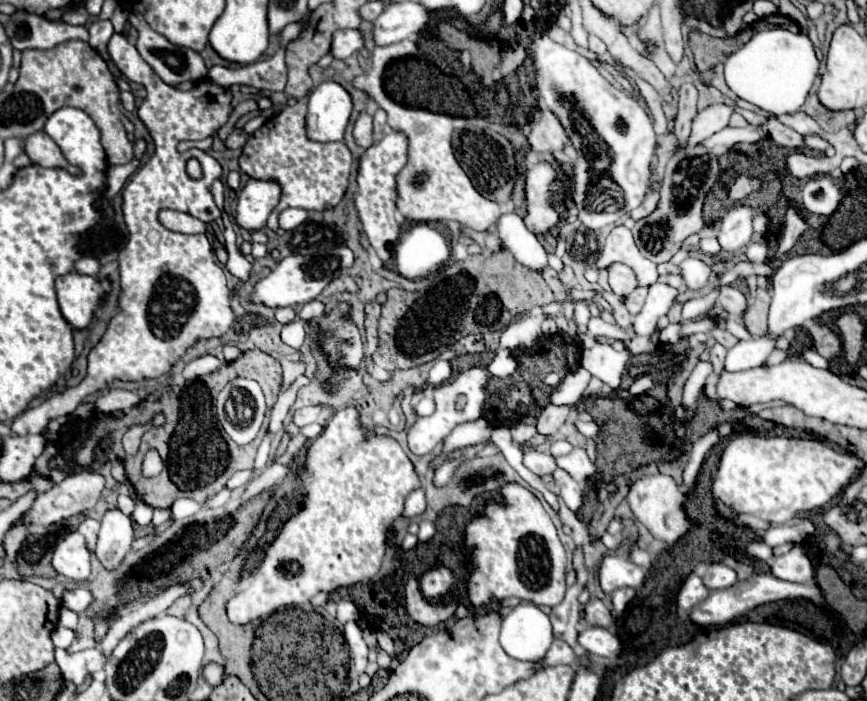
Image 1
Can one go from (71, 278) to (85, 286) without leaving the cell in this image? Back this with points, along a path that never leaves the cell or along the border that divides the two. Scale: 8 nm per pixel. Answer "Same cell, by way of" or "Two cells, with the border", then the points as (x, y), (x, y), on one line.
Same cell, by way of (83, 292)

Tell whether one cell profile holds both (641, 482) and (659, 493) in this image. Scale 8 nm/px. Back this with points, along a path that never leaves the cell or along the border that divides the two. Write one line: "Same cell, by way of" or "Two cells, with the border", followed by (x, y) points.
Same cell, by way of (650, 487)

